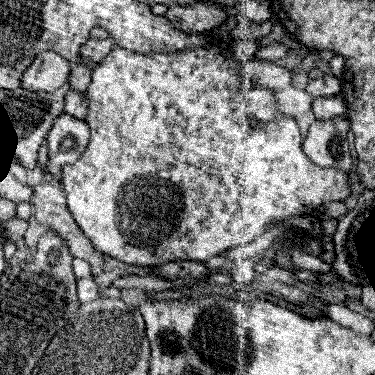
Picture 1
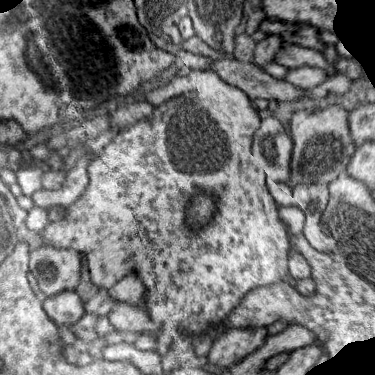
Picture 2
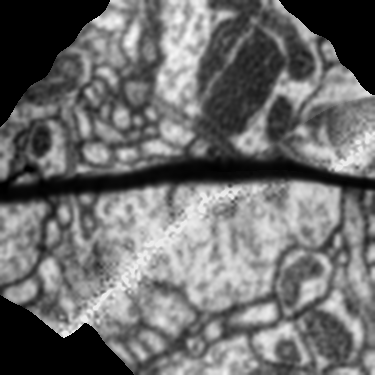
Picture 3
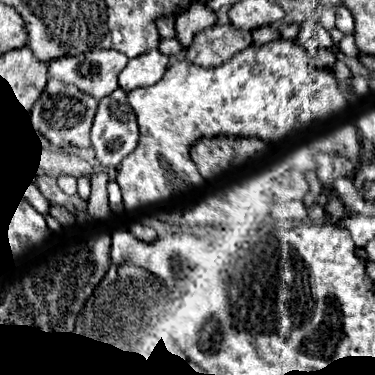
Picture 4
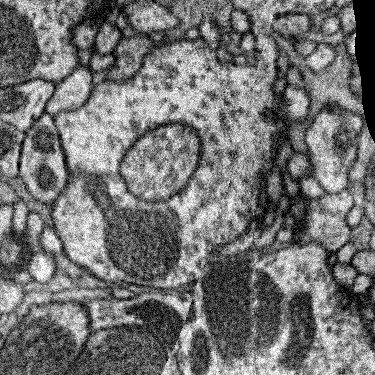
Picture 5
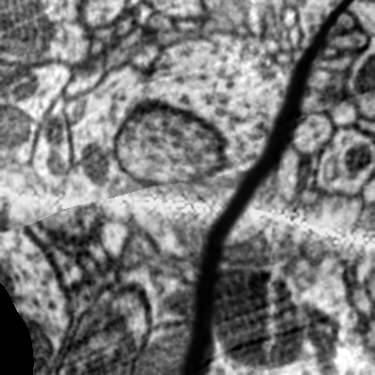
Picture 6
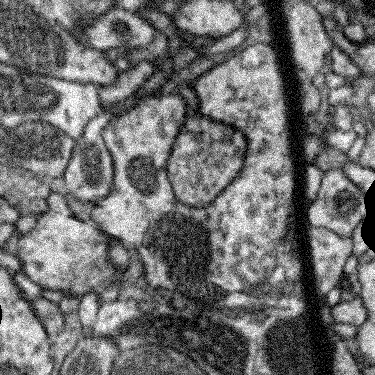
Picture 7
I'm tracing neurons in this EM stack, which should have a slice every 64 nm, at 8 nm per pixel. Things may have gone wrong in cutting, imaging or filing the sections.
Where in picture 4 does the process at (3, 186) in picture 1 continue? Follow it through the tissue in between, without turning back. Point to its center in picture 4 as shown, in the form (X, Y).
(68, 185)

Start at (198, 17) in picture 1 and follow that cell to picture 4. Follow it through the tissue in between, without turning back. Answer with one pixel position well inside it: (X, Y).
(248, 13)

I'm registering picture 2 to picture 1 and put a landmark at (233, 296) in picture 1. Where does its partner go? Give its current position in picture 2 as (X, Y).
(81, 103)

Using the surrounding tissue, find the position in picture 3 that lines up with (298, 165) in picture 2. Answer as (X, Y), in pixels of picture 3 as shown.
(305, 312)

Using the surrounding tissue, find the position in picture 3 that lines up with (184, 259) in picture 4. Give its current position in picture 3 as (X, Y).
(308, 141)

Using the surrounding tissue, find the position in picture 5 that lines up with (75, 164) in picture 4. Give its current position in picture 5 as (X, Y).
(6, 198)

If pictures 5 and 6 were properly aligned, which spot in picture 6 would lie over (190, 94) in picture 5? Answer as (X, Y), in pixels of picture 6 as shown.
(223, 100)

